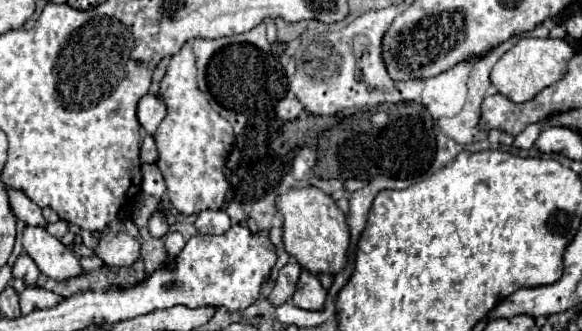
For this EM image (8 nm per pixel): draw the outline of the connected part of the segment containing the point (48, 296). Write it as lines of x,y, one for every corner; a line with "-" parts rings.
26,287
20,293
20,309
22,309
22,315
32,313
34,309
46,309
46,307
58,305
60,301
62,301
62,297
54,295
52,291
46,291
42,287

